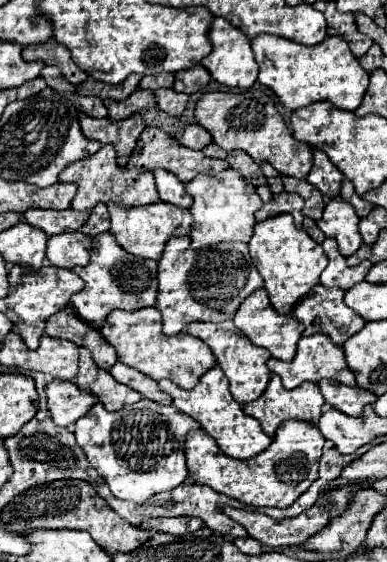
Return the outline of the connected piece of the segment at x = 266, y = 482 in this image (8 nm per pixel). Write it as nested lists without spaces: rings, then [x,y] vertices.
[[[292,419],[284,421],[278,427],[272,445],[266,451],[246,461],[226,457],[222,451],[218,451],[214,439],[204,429],[190,431],[184,449],[186,449],[188,473],[196,483],[208,485],[214,491],[238,499],[240,503],[246,505],[284,509],[290,507],[316,481],[318,461],[322,455],[324,441],[326,439],[322,437],[320,429],[314,423]]]

